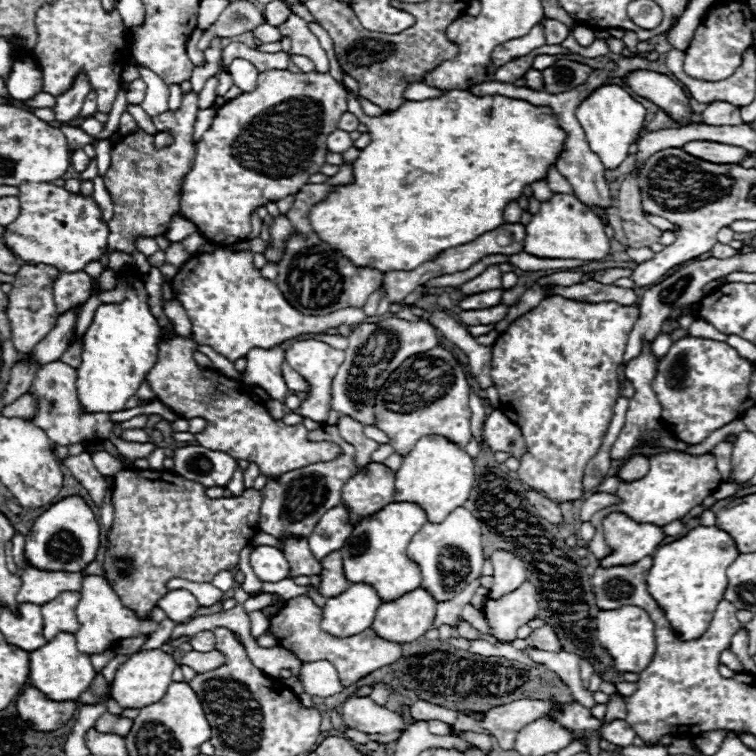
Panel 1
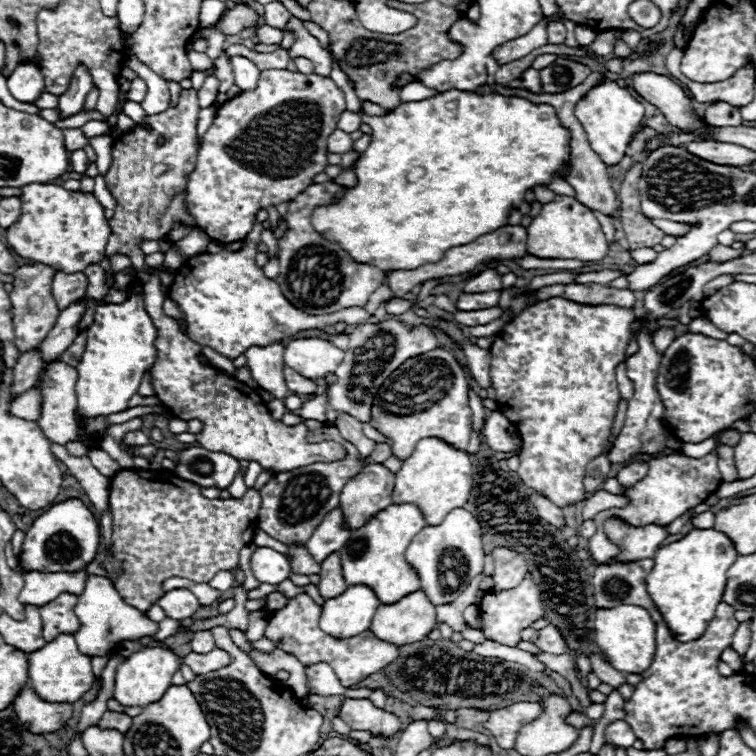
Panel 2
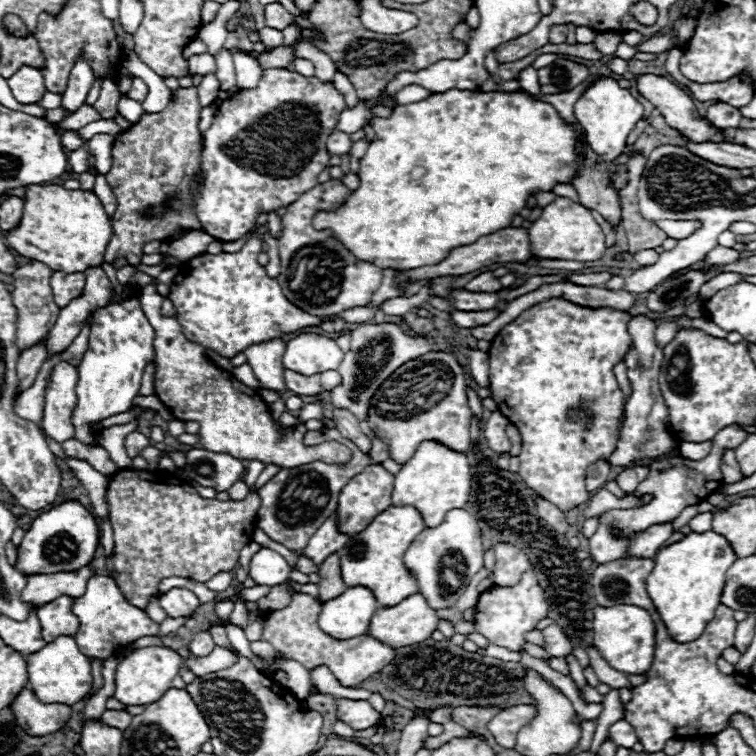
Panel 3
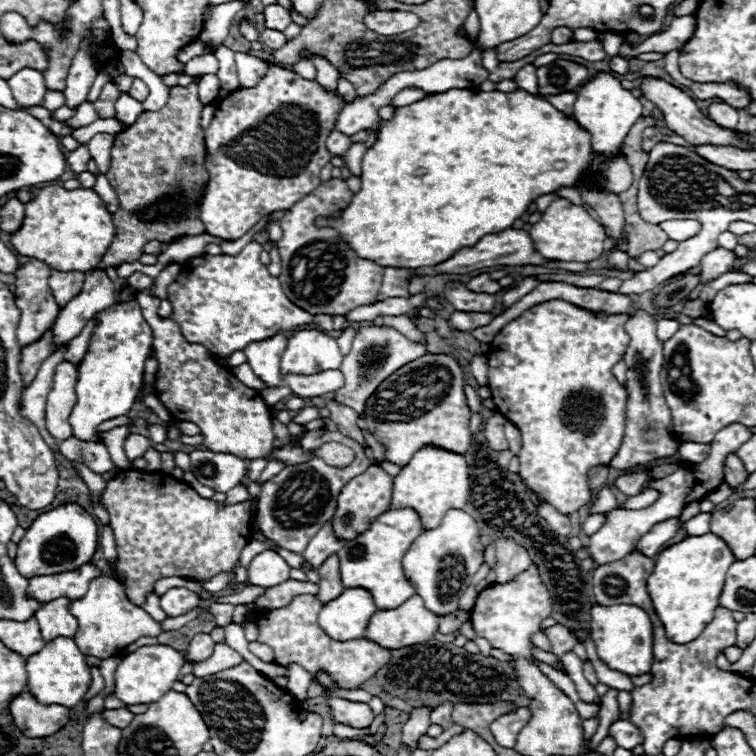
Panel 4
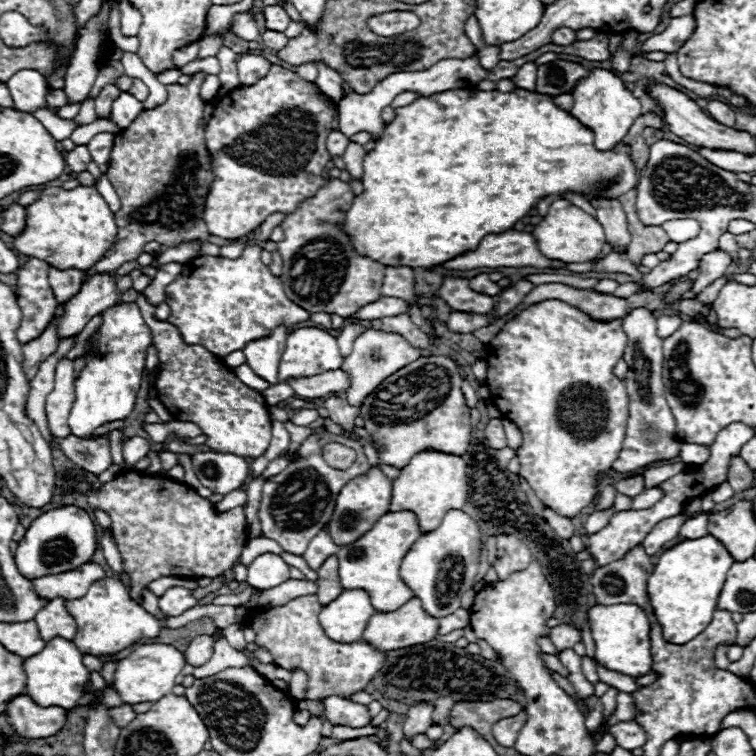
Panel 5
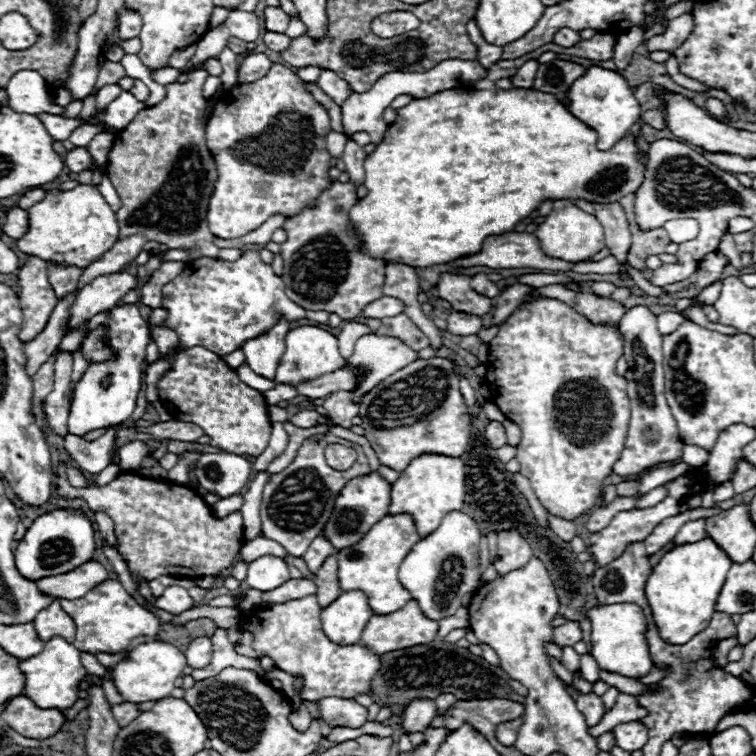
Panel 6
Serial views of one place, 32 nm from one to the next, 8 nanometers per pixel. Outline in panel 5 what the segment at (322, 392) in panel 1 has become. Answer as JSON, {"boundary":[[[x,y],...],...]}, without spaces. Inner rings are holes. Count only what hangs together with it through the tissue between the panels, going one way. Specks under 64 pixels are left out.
{"boundary":[[[298,328],[292,334],[288,334],[288,338],[286,338],[286,350],[280,360],[278,376],[280,376],[280,380],[286,380],[290,376],[314,376],[314,374],[322,374],[326,370],[336,370],[342,366],[342,362],[344,362],[344,358],[338,350],[334,336],[330,336],[326,330],[318,330],[318,328]]]}

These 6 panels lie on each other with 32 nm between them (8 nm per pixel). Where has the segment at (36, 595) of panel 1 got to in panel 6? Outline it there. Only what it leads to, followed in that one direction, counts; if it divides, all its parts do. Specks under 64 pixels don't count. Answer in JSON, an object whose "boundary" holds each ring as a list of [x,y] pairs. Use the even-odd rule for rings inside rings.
{"boundary":[[[90,560],[82,566],[78,566],[72,572],[66,574],[58,574],[58,576],[46,576],[42,580],[34,580],[38,590],[42,590],[42,594],[52,596],[52,598],[82,598],[86,592],[90,592],[92,586],[100,584],[108,580],[108,572],[102,564]]]}

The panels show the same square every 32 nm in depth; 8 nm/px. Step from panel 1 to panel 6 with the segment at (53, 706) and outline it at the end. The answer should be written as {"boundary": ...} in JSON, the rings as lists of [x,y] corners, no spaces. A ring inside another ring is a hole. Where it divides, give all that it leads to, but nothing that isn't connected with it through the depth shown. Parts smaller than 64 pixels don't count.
{"boundary":[[[18,696],[8,702],[2,718],[20,736],[44,740],[64,726],[64,714],[58,708],[38,708],[30,698]]]}

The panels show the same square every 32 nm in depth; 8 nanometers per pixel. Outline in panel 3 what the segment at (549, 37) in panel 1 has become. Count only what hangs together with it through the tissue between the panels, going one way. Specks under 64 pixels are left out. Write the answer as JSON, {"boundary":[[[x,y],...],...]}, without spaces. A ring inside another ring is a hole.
{"boundary":[[[554,24],[550,28],[550,44],[564,44],[566,42],[568,28],[564,24]]]}

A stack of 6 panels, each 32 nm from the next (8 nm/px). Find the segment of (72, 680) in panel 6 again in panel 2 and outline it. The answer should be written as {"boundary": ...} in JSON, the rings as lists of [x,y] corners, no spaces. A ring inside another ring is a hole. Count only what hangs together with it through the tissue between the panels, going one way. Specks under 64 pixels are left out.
{"boundary":[[[60,634],[42,650],[28,654],[28,686],[34,688],[48,702],[76,702],[94,682],[90,656],[78,652],[72,634]]]}

